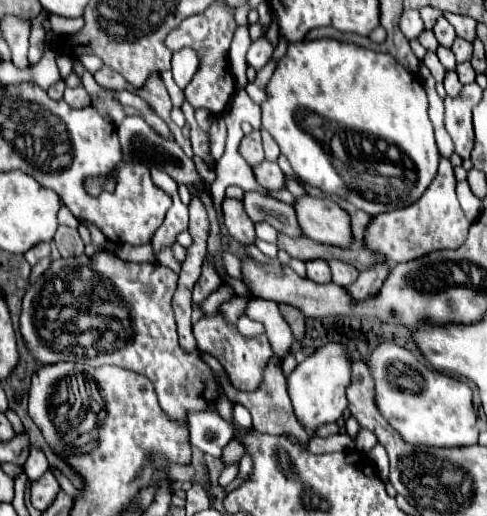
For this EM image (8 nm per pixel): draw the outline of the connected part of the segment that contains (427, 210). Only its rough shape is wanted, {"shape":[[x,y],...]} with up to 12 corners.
{"shape":[[451,163],[419,201],[379,213],[363,245],[393,263],[465,243]]}

